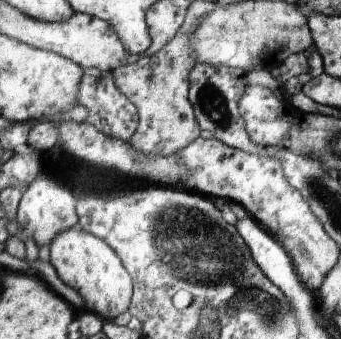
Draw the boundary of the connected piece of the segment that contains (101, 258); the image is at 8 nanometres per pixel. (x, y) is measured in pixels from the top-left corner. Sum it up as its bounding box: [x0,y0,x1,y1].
[50,227,133,322]

